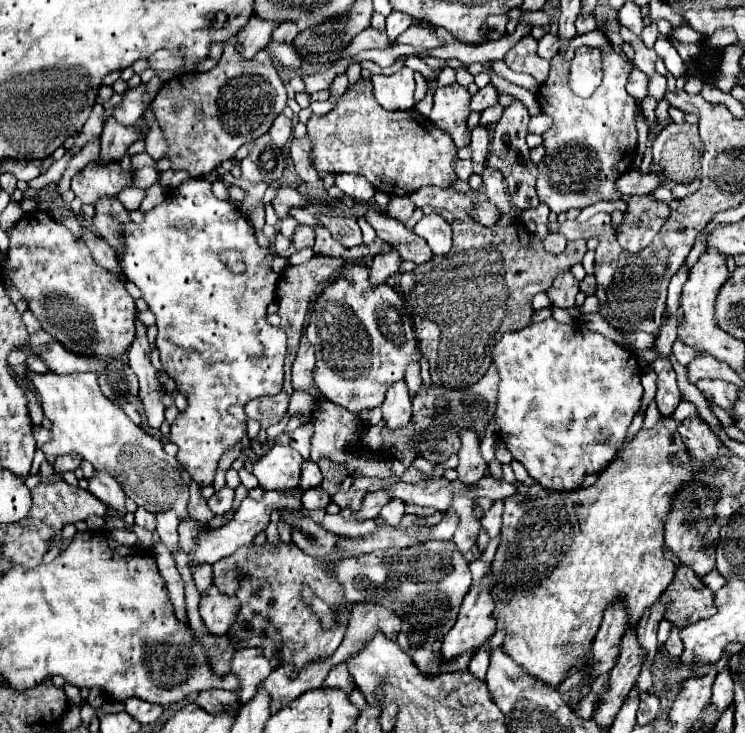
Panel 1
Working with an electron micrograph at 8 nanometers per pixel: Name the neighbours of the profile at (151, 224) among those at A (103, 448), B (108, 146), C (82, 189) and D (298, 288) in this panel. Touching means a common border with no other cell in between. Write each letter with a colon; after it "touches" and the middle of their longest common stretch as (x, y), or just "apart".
A: touches (184, 468)
B: apart
C: apart
D: touches (284, 356)

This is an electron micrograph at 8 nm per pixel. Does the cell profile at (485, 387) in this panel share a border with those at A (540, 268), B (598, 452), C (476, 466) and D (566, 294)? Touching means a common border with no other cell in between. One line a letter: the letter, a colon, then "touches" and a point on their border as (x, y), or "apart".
A: touches (463, 387)
B: touches (497, 389)
C: touches (461, 437)
D: apart

